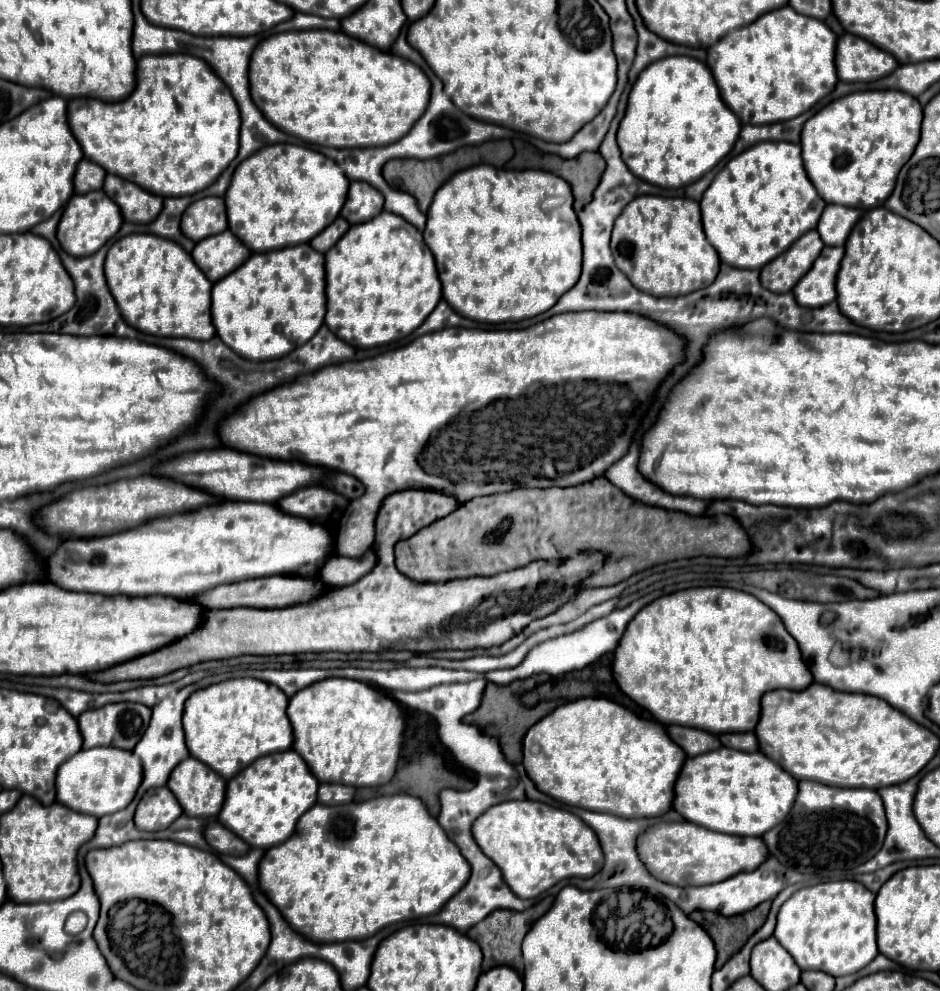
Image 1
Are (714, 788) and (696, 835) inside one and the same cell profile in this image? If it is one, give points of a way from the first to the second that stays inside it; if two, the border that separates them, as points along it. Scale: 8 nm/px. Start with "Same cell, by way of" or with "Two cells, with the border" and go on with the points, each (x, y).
Two cells, with the border (685, 821), (693, 822), (698, 826), (708, 828), (708, 830), (715, 830), (716, 832), (723, 832), (724, 834), (731, 834), (743, 837), (762, 837)

